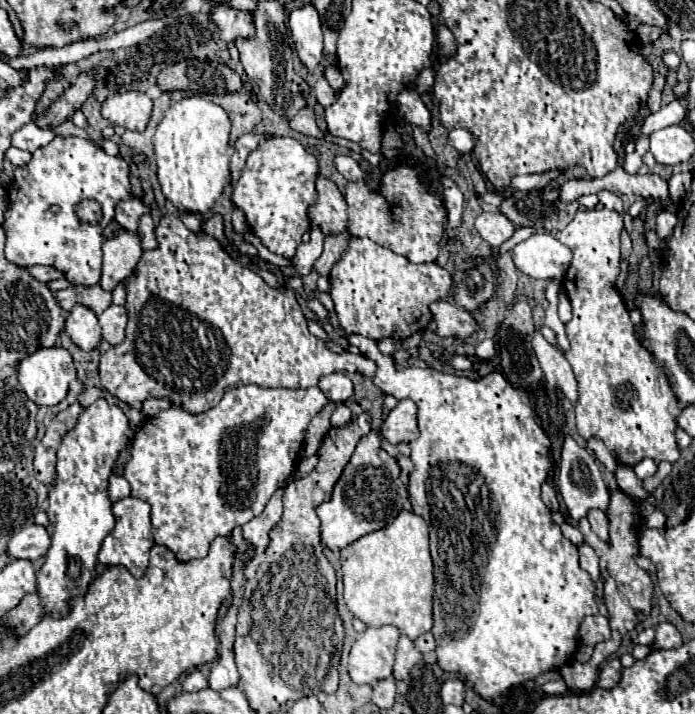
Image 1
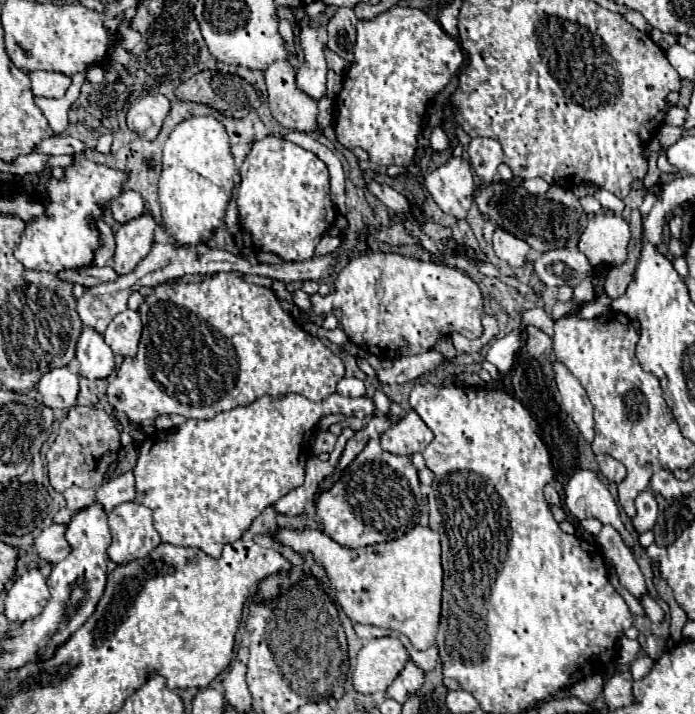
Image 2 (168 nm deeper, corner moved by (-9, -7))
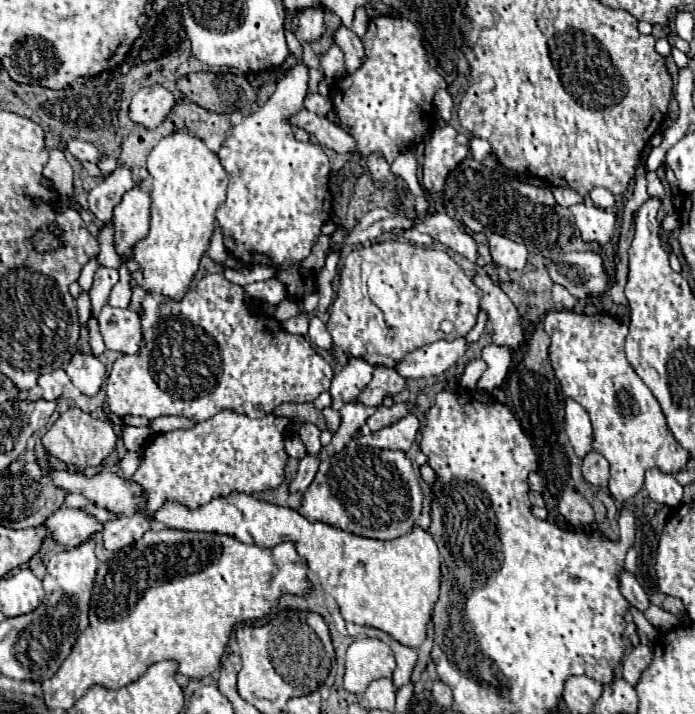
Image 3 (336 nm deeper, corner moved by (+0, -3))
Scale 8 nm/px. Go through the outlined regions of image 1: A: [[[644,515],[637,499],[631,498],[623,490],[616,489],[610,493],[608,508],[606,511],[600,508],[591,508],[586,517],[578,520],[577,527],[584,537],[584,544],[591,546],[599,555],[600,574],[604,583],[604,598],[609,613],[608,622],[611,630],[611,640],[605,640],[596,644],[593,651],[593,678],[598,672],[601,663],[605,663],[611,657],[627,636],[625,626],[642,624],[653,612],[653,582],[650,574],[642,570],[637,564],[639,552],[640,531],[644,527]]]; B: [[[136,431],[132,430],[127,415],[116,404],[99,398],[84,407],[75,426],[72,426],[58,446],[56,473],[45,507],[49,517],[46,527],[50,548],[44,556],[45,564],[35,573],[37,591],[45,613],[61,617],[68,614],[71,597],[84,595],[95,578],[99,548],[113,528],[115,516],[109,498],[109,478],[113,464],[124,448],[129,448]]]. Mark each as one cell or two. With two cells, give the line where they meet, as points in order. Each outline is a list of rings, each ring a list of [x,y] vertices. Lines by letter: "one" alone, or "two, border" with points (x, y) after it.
A: two, border (606, 511), (606, 540), (600, 539), (590, 529), (586, 516)
B: one

